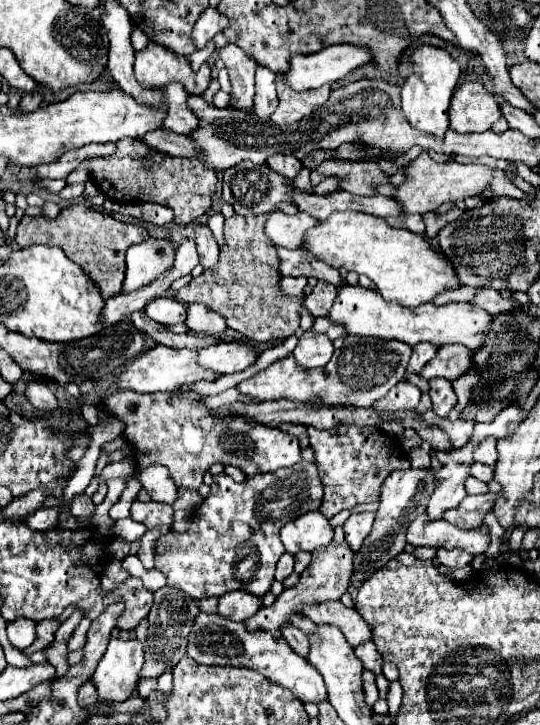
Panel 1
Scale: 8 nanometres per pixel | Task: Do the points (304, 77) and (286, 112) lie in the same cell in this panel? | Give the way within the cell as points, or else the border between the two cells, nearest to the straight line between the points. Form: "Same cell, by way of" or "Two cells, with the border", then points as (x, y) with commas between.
Two cells, with the border (283, 75), (285, 83), (296, 92), (305, 92), (306, 90), (321, 88), (323, 85), (330, 85)

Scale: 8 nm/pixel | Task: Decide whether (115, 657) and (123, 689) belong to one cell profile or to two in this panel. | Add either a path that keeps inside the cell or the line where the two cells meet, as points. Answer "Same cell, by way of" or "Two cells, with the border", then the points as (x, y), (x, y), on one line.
Same cell, by way of (126, 673)

